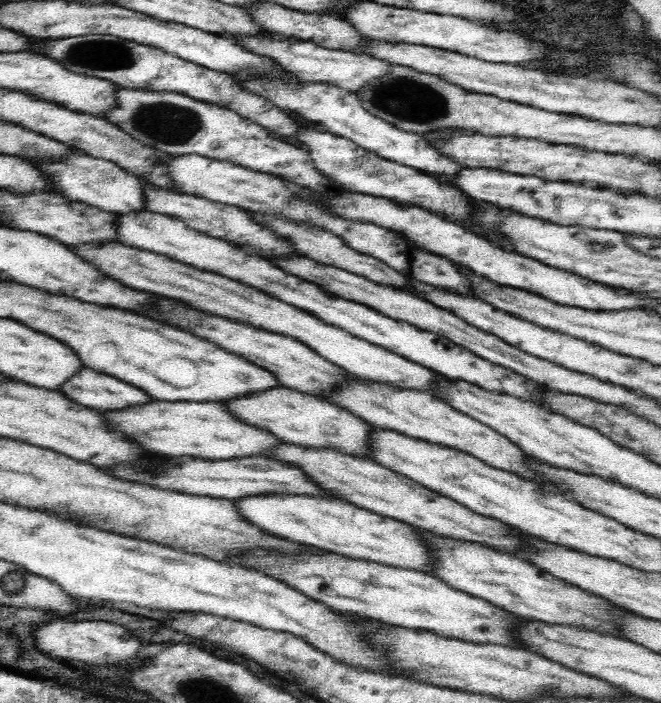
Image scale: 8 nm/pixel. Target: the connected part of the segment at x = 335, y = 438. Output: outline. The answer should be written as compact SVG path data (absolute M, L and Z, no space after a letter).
M281 385L280 388L272 388L268 392L258 392L246 398L230 400L224 405L238 419L270 431L288 445L302 447L302 449L334 451L364 461L375 461L373 448L371 448L373 426L332 401L308 396Z

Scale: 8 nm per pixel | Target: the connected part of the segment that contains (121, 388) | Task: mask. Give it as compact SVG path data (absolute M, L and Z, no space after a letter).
M88 368L76 374L70 382L66 382L59 392L82 406L102 412L120 412L132 406L144 406L152 402L152 398L148 398L148 394L140 388L110 378L107 374L96 374Z

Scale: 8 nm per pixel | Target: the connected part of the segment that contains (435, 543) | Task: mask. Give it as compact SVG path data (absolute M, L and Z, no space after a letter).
M418 528L416 531L430 543L432 555L436 557L434 560L437 569L435 577L440 578L452 588L487 600L504 610L520 615L523 619L539 620L556 626L565 624L602 636L628 640L620 627L626 611L608 599L563 582L554 574L540 570L538 566L530 562L510 554L496 552L484 544L440 538Z

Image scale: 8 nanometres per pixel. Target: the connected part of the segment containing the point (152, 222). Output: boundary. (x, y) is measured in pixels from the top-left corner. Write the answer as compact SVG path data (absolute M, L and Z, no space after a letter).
M148 210L116 215L118 215L119 240L126 246L162 254L173 261L190 264L198 270L214 272L214 274L238 280L246 286L264 290L266 294L270 294L270 296L274 296L274 298L278 298L286 304L292 304L300 310L306 310L306 312L322 319L329 325L339 326L356 338L361 338L373 345L391 350L393 353L399 354L412 362L417 362L430 370L436 371L441 376L449 378L449 380L463 380L486 392L497 392L504 396L511 396L547 408L546 403L544 403L544 392L548 388L545 385L527 379L525 376L503 366L492 364L492 362L476 356L473 352L450 342L447 338L426 330L420 330L412 323L388 318L380 311L372 309L372 307L362 306L358 302L332 295L324 287L306 282L298 276L292 276L292 274L288 274L288 271L284 272L282 268L276 268L273 261L260 258L257 254L250 253L248 250L236 247L224 240L211 238L197 230L190 230L181 220L173 217L156 214Z

